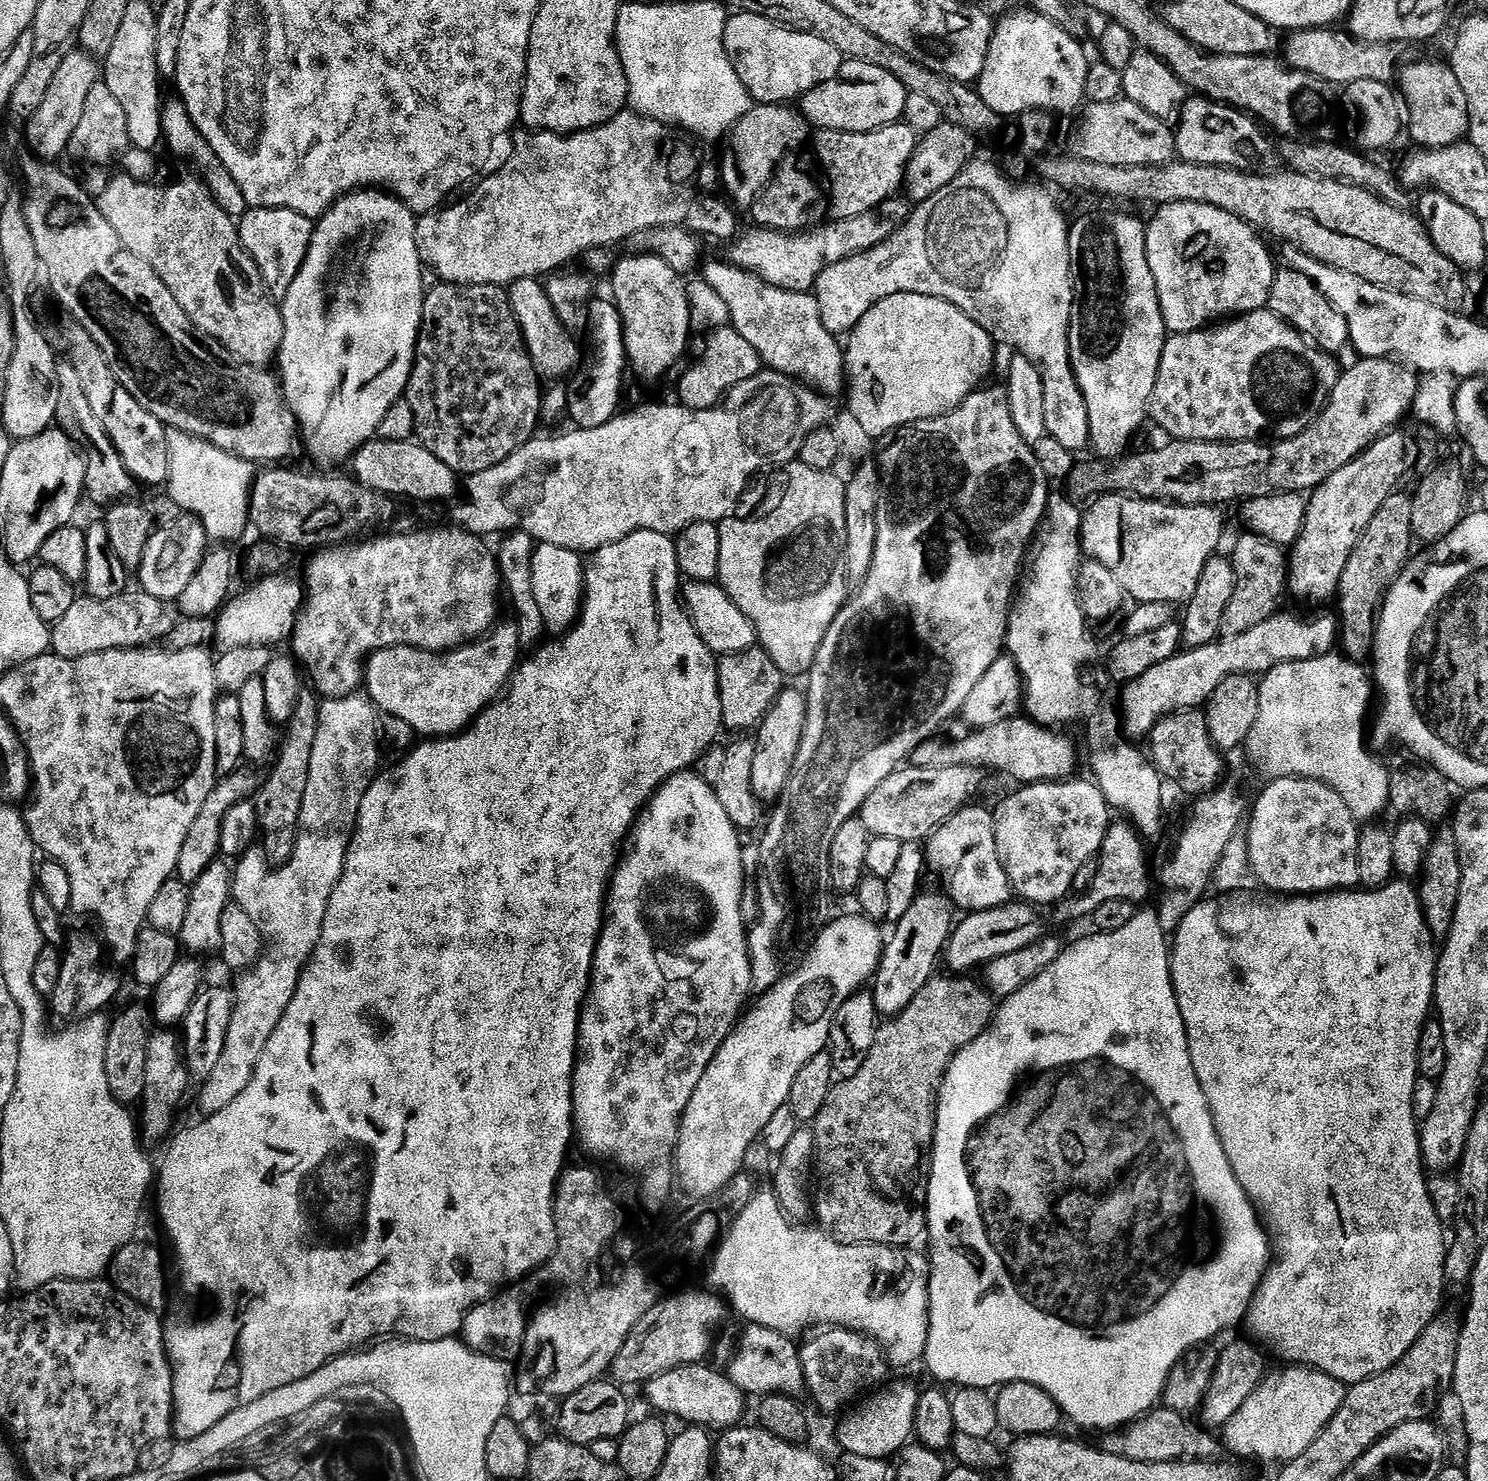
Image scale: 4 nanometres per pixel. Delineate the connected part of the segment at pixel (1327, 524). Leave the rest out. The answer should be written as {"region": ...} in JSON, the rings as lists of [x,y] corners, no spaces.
{"region":[[[1381,438],[1356,460],[1338,470],[1307,497],[1304,526],[1290,548],[1287,561],[1287,591],[1296,596],[1335,597],[1343,570],[1358,546],[1364,531],[1386,498],[1398,492],[1408,471],[1416,468],[1416,457],[1400,440]]]}

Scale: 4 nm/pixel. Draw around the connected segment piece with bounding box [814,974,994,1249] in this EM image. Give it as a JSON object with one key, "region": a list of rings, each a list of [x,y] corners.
{"region":[[[941,974],[933,975],[930,982],[926,982],[926,986],[922,986],[922,990],[914,998],[914,1002],[907,1007],[907,1010],[900,1016],[891,1019],[889,1022],[884,1022],[876,1029],[876,1041],[874,1046],[870,1050],[870,1054],[866,1060],[866,1066],[862,1066],[862,1070],[854,1076],[841,1079],[839,1082],[833,1083],[832,1092],[829,1094],[828,1101],[825,1106],[822,1107],[821,1113],[818,1114],[814,1123],[814,1131],[816,1133],[816,1152],[814,1161],[815,1175],[820,1175],[820,1185],[815,1185],[814,1188],[814,1216],[820,1219],[819,1227],[822,1229],[824,1235],[829,1236],[832,1240],[837,1240],[839,1244],[845,1244],[846,1246],[858,1246],[859,1244],[877,1244],[878,1246],[886,1246],[887,1248],[907,1248],[911,1249],[915,1240],[923,1241],[928,1231],[928,1187],[930,1186],[930,1178],[932,1177],[932,1147],[936,1141],[936,1101],[940,1095],[940,1088],[944,1084],[944,1076],[948,1072],[950,1062],[956,1056],[956,1053],[961,1052],[970,1042],[974,1042],[980,1037],[985,1030],[991,1026],[994,1019],[994,1008],[992,1012],[992,1004],[994,1005],[993,997],[990,995],[987,988],[981,983],[976,982],[974,984],[970,980],[964,980],[968,978],[957,978],[955,975],[947,974],[948,976],[940,976]]]}

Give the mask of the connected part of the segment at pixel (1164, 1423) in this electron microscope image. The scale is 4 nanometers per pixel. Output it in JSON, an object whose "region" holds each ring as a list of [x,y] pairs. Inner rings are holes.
{"region":[[[1157,1406],[1152,1409],[1150,1412],[1144,1413],[1144,1415],[1139,1416],[1137,1420],[1132,1421],[1131,1424],[1127,1425],[1123,1430],[1112,1430],[1107,1433],[1108,1436],[1105,1438],[1104,1442],[1102,1442],[1102,1449],[1103,1452],[1106,1454],[1114,1454],[1118,1458],[1130,1458],[1130,1462],[1174,1462],[1175,1460],[1182,1460],[1185,1459],[1185,1457],[1188,1458],[1212,1458],[1217,1455],[1216,1452],[1216,1444],[1218,1448],[1218,1440],[1215,1435],[1211,1431],[1207,1430],[1199,1430],[1200,1432],[1195,1432],[1194,1429],[1191,1428],[1190,1425],[1188,1425],[1189,1417],[1185,1415],[1183,1412],[1175,1412],[1174,1410],[1170,1410],[1169,1408],[1165,1408],[1163,1406]]]}

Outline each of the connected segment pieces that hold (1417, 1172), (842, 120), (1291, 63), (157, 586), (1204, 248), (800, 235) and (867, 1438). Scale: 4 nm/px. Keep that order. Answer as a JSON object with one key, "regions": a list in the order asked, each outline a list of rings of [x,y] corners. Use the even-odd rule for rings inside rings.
{"regions":[[[[1396,878],[1384,888],[1375,890],[1341,890],[1331,894],[1313,894],[1311,896],[1298,896],[1295,894],[1228,894],[1222,900],[1205,898],[1194,906],[1184,919],[1180,927],[1174,933],[1174,943],[1170,948],[1170,959],[1172,962],[1172,985],[1178,998],[1178,1010],[1182,1014],[1182,1022],[1188,1031],[1188,1045],[1190,1046],[1190,1058],[1194,1062],[1194,1074],[1198,1074],[1198,1082],[1206,1094],[1206,1102],[1212,1111],[1212,1120],[1216,1124],[1216,1133],[1222,1142],[1222,1150],[1226,1150],[1226,1158],[1234,1170],[1234,1178],[1242,1186],[1242,1190],[1248,1196],[1248,1201],[1255,1208],[1257,1216],[1260,1217],[1271,1244],[1274,1249],[1274,1259],[1269,1263],[1265,1273],[1260,1278],[1259,1285],[1252,1302],[1248,1306],[1246,1325],[1277,1356],[1285,1360],[1288,1366],[1307,1366],[1315,1368],[1317,1372],[1325,1372],[1337,1377],[1346,1386],[1351,1386],[1368,1380],[1371,1376],[1382,1374],[1390,1370],[1405,1354],[1414,1346],[1414,1342],[1430,1326],[1430,1322],[1441,1315],[1440,1303],[1444,1300],[1444,1284],[1446,1277],[1444,1267],[1450,1247],[1449,1241],[1444,1240],[1446,1224],[1439,1220],[1435,1212],[1435,1202],[1432,1200],[1430,1184],[1424,1181],[1426,1169],[1420,1155],[1420,1134],[1418,1121],[1414,1114],[1414,1086],[1418,1079],[1420,1067],[1418,1066],[1418,1042],[1424,1029],[1424,1025],[1430,1019],[1430,1013],[1434,1008],[1434,997],[1436,995],[1436,966],[1438,963],[1437,949],[1432,949],[1434,937],[1428,929],[1428,923],[1424,921],[1424,907],[1420,905],[1419,891],[1407,879]]],[[[848,60],[830,82],[810,90],[802,98],[802,115],[813,129],[838,130],[839,132],[869,132],[887,124],[897,123],[904,115],[908,91],[894,74],[882,66]]],[[[1331,27],[1301,28],[1293,31],[1284,44],[1283,63],[1295,72],[1308,72],[1333,86],[1346,86],[1354,81],[1391,83],[1398,72],[1398,48],[1390,44],[1367,44]]],[[[184,514],[173,525],[153,531],[150,542],[146,546],[144,562],[138,573],[139,587],[146,594],[154,594],[154,598],[179,601],[182,590],[190,586],[190,578],[198,574],[204,557],[209,551],[208,531],[204,528],[203,522],[194,516]]],[[[1198,202],[1161,204],[1155,212],[1156,217],[1146,224],[1146,258],[1150,262],[1150,274],[1154,274],[1154,282],[1158,286],[1162,318],[1169,333],[1196,332],[1221,318],[1259,312],[1267,305],[1277,265],[1272,264],[1267,246],[1260,241],[1261,233],[1247,220],[1239,220],[1218,206]]],[[[879,211],[867,212],[858,218],[824,222],[802,232],[775,232],[756,226],[753,232],[746,233],[744,237],[741,235],[731,245],[730,260],[737,268],[755,273],[770,286],[791,292],[812,292],[824,268],[870,250],[892,236],[898,227],[898,220],[880,215]]],[[[892,1380],[883,1385],[866,1401],[857,1405],[851,1416],[845,1415],[845,1420],[837,1425],[836,1433],[841,1449],[845,1453],[874,1459],[889,1459],[897,1455],[907,1447],[915,1433],[921,1395],[920,1390],[904,1380]]]]}

